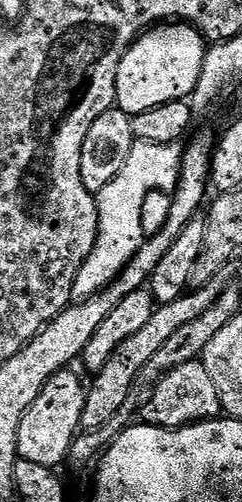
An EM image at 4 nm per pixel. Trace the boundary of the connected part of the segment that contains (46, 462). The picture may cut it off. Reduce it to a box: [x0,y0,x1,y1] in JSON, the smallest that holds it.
[18,368,87,469]

